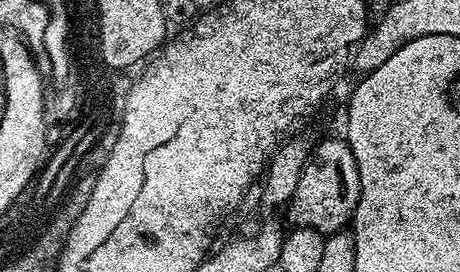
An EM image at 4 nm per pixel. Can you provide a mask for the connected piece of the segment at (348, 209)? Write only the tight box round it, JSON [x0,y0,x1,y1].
[293,142,359,235]

